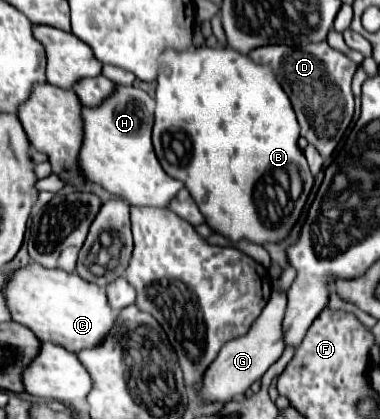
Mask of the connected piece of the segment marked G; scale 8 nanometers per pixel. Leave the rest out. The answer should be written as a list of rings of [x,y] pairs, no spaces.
[[[274,291],[270,295],[262,315],[256,319],[254,327],[250,327],[250,331],[244,337],[232,339],[230,343],[226,343],[226,347],[222,347],[214,367],[210,367],[210,371],[206,373],[206,383],[200,391],[202,399],[230,401],[234,397],[242,397],[250,389],[250,385],[256,379],[260,379],[272,363],[276,363],[280,359],[280,355],[284,353],[284,347],[286,347],[284,345],[284,329],[282,329],[286,306],[287,295]]]

